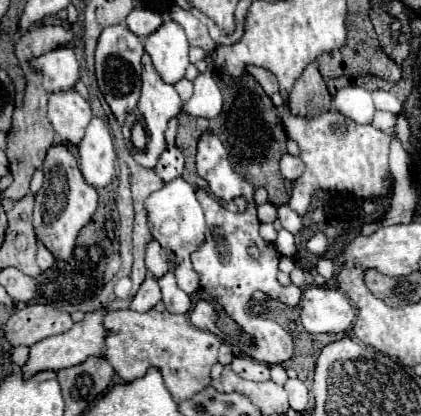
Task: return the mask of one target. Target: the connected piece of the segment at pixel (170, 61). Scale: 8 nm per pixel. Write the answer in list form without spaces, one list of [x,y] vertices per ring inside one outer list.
[[[164,18],[162,26],[148,38],[144,38],[144,42],[144,50],[150,54],[154,68],[158,70],[164,82],[176,84],[180,78],[184,78],[184,72],[190,64],[190,44],[180,24],[172,22],[170,18]]]

